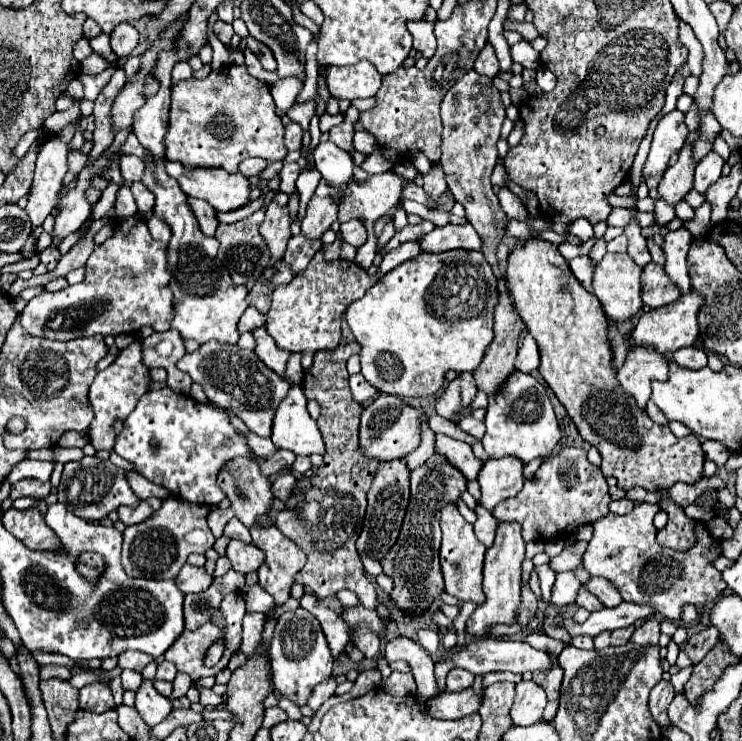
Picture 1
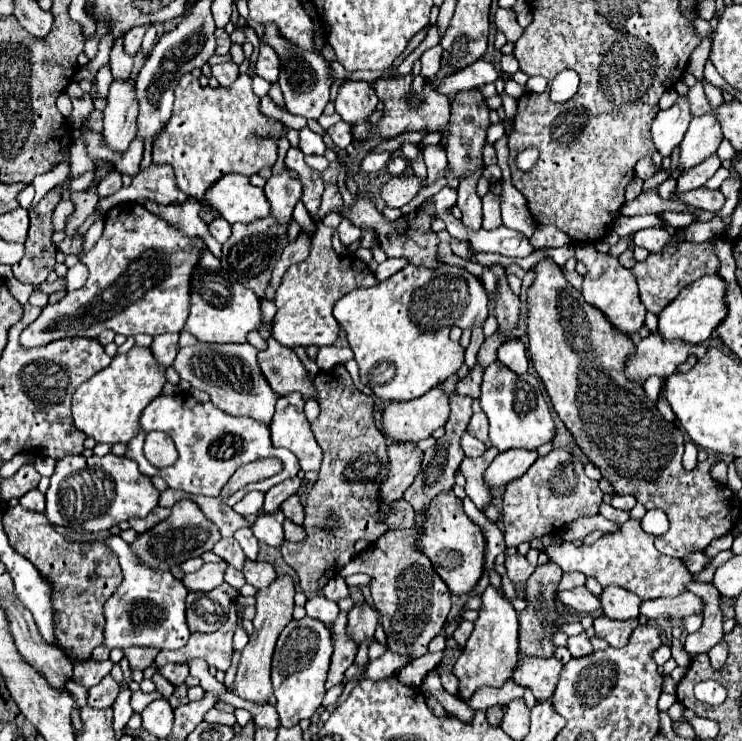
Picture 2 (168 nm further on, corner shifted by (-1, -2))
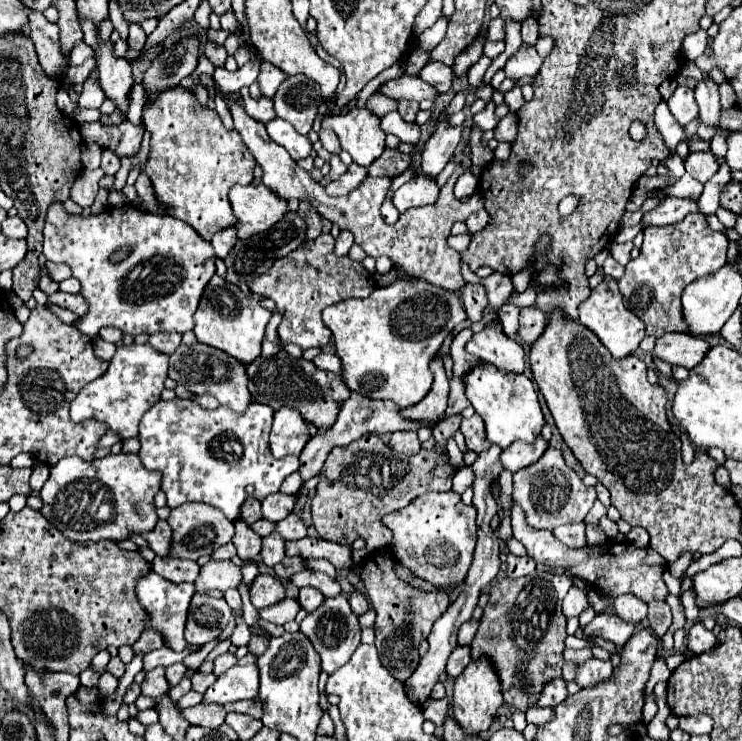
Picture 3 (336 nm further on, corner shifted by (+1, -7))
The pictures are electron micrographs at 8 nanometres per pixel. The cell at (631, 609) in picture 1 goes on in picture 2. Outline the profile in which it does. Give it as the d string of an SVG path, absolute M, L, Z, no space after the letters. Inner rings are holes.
M684 592L676 598L646 600L640 604L640 616L646 616L648 620L656 620L658 616L668 616L678 622L680 618L696 612L702 612L702 600L692 592Z

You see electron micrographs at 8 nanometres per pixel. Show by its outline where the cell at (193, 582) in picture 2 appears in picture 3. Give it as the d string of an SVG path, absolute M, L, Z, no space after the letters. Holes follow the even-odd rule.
M210 561L204 567L200 567L200 575L196 577L196 591L226 591L226 589L238 589L242 581L240 567L236 567L232 561Z

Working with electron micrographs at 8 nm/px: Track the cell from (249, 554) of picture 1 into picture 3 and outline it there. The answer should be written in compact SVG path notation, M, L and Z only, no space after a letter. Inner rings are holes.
M258 575L250 587L250 601L256 609L270 607L286 597L284 585L272 575Z

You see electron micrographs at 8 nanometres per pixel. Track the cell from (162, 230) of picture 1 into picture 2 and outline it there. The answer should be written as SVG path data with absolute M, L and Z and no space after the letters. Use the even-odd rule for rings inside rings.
M152 200L146 202L148 212L154 212L154 216L162 216L162 220L166 220L168 224L174 224L174 228L178 228L184 236L194 236L194 238L202 238L206 242L206 246L210 248L210 252L214 256L220 258L220 242L216 242L208 228L206 222L200 218L199 212L206 210L198 202L184 202L184 204L172 204L172 206L162 206L156 204Z

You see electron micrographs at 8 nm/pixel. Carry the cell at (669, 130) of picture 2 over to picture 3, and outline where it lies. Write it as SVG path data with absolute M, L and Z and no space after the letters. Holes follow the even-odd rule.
M678 85L672 97L666 101L672 115L678 119L680 125L690 123L698 115L698 105L694 101L694 91L688 85Z

